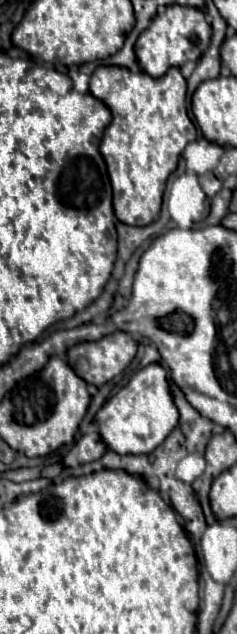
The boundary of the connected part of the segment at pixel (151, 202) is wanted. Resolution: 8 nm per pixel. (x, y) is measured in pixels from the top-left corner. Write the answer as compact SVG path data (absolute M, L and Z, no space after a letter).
M99 66L89 80L89 90L113 116L103 134L99 152L107 164L113 188L115 216L127 226L147 226L159 218L167 178L177 170L179 156L187 142L197 136L191 118L187 120L185 78L179 68L171 68L155 80L145 72L131 74L119 66Z

